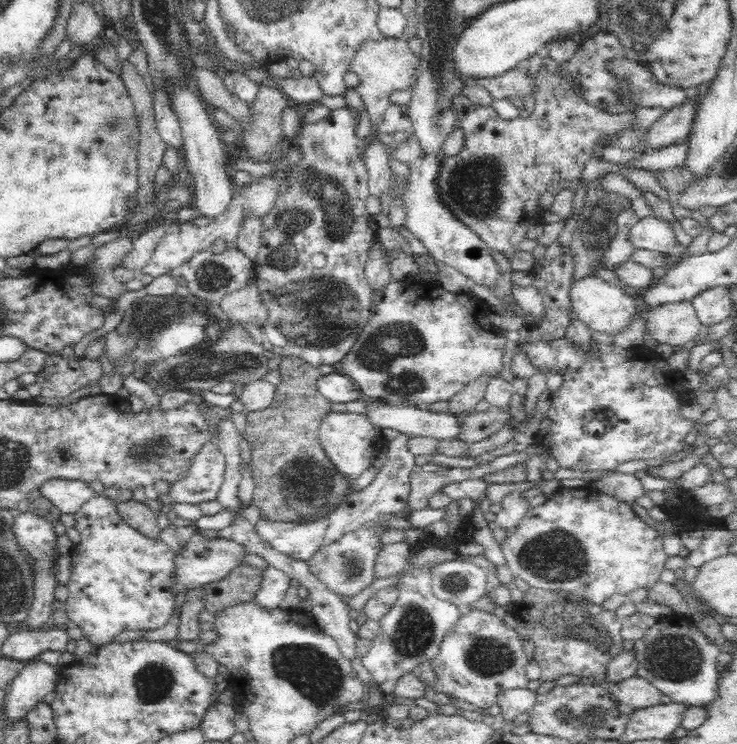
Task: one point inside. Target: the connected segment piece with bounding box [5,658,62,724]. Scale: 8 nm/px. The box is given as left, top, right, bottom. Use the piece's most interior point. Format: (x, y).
(38, 678)

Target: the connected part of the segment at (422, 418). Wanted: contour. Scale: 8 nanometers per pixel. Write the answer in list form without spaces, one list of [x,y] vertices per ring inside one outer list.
[[[369,400],[366,416],[374,426],[391,428],[408,436],[424,436],[438,440],[460,438],[461,417],[449,412],[433,412],[414,406],[390,406]]]

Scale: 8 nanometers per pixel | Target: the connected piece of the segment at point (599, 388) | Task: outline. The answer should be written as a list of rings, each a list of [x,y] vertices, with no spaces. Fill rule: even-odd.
[[[564,337],[560,338],[560,340],[552,339],[550,341],[541,339],[540,342],[522,344],[522,346],[530,352],[530,360],[532,360],[536,366],[540,366],[540,368],[560,368],[560,372],[564,372],[564,384],[562,384],[562,388],[557,389],[551,394],[549,409],[541,418],[539,431],[537,432],[538,441],[545,447],[545,450],[549,452],[550,456],[556,458],[560,467],[573,468],[574,470],[580,470],[582,472],[586,470],[612,470],[619,464],[630,462],[630,460],[663,460],[667,459],[671,454],[676,454],[676,452],[680,452],[680,450],[685,450],[687,445],[684,442],[684,438],[692,432],[692,428],[696,426],[697,420],[682,415],[682,410],[680,408],[691,401],[688,398],[684,386],[680,385],[685,376],[680,371],[672,370],[670,364],[668,364],[664,358],[658,356],[658,366],[642,366],[642,360],[630,360],[630,358],[632,358],[632,352],[630,352],[630,350],[622,350],[622,348],[616,348],[616,345],[612,344],[612,346],[602,346],[602,348],[598,350],[596,358],[590,360],[590,358],[586,358],[584,350],[570,346],[570,344],[564,340]],[[593,419],[598,419],[604,424],[604,433],[594,435],[589,434],[584,430],[586,422],[592,421]]]

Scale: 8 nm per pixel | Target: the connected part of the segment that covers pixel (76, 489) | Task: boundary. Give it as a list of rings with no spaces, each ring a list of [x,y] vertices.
[[[52,478],[40,486],[42,496],[46,496],[60,513],[75,514],[92,496],[96,496],[88,483],[81,480]]]

